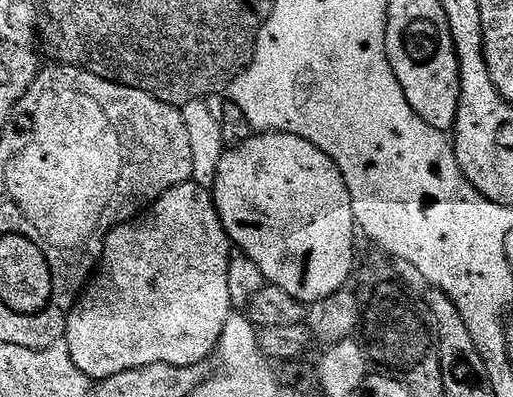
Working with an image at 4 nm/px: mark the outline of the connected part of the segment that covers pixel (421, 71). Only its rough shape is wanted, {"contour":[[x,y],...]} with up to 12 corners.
{"contour":[[452,26],[446,40],[386,40],[412,106],[449,133],[462,98]]}

